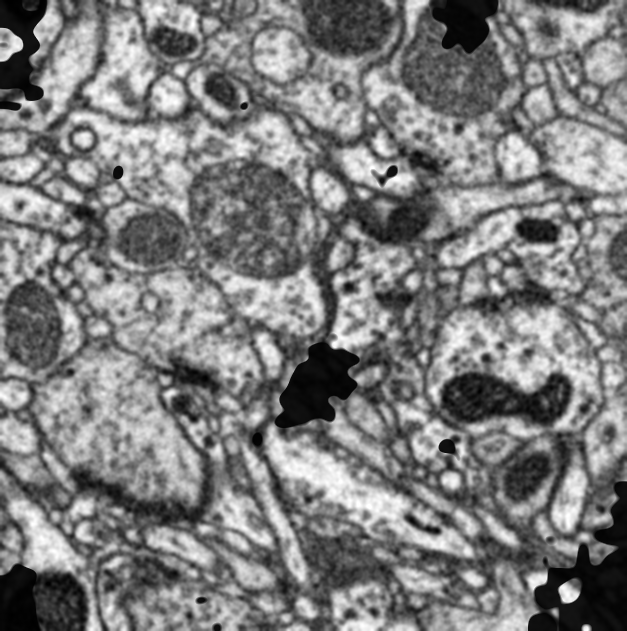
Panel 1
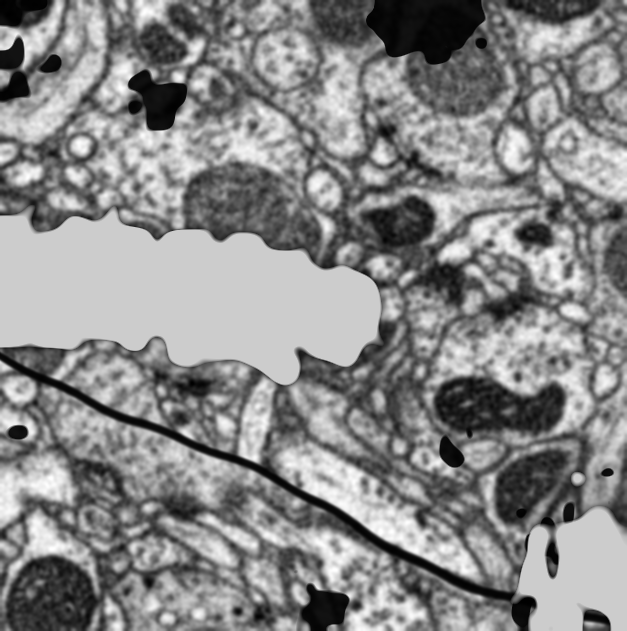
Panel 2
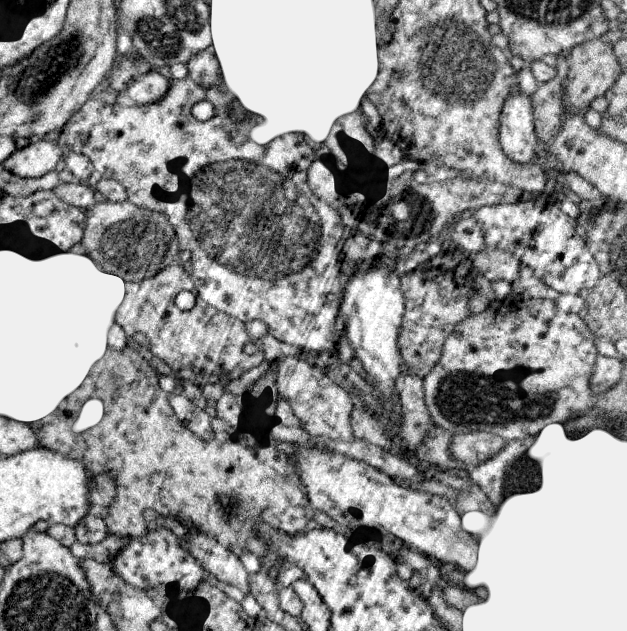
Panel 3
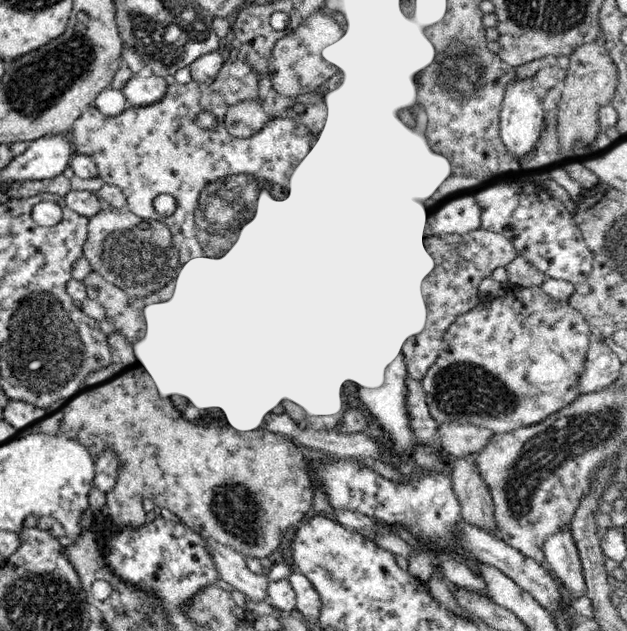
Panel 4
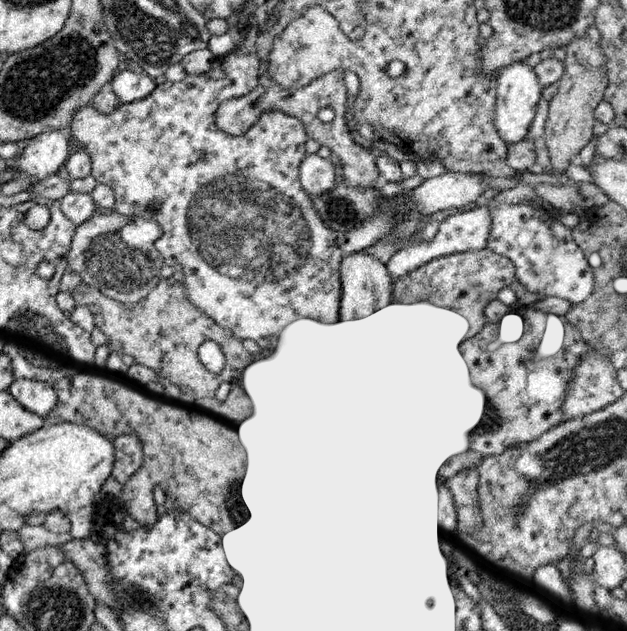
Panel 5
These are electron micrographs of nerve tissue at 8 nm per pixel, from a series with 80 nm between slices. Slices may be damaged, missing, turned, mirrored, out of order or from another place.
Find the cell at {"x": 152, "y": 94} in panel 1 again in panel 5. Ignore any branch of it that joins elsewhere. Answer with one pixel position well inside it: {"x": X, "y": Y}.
{"x": 128, "y": 87}

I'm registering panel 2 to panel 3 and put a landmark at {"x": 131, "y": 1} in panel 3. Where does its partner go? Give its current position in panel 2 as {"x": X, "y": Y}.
{"x": 129, "y": 6}

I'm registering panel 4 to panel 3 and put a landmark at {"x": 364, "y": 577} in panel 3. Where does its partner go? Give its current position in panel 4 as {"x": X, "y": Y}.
{"x": 361, "y": 570}

